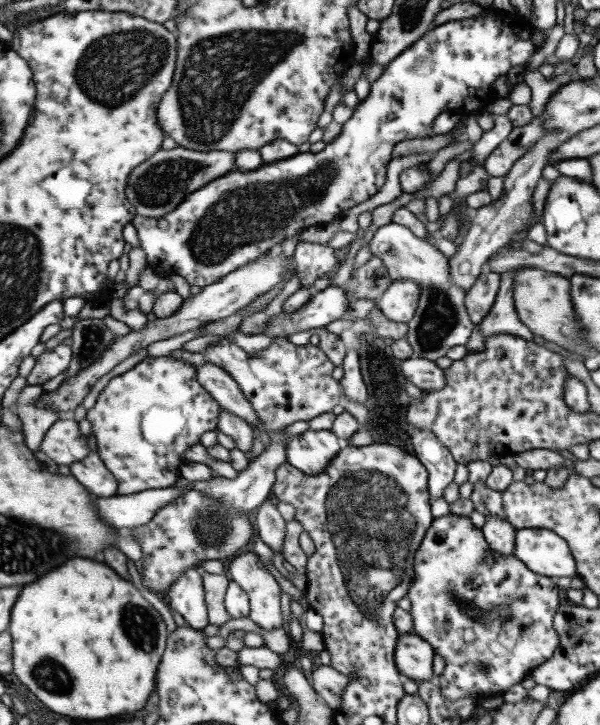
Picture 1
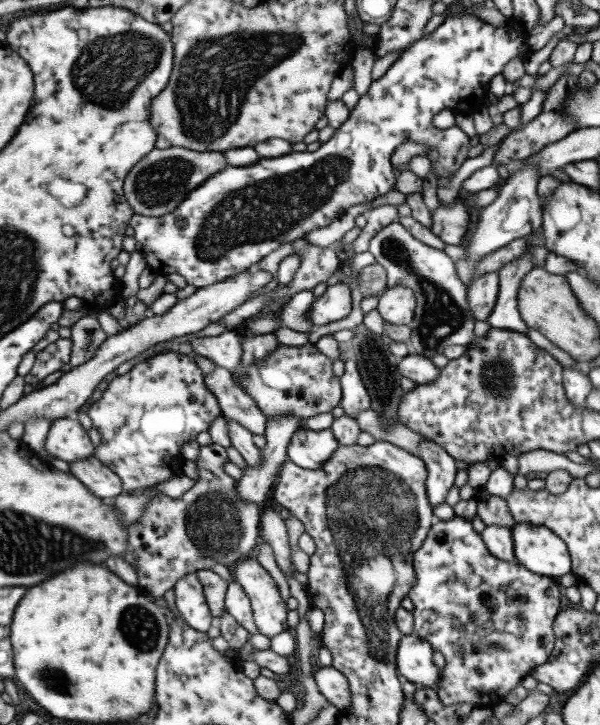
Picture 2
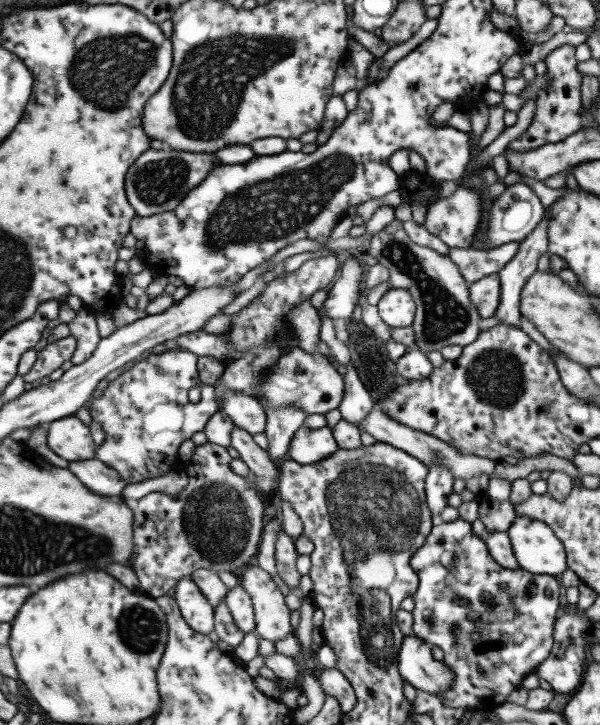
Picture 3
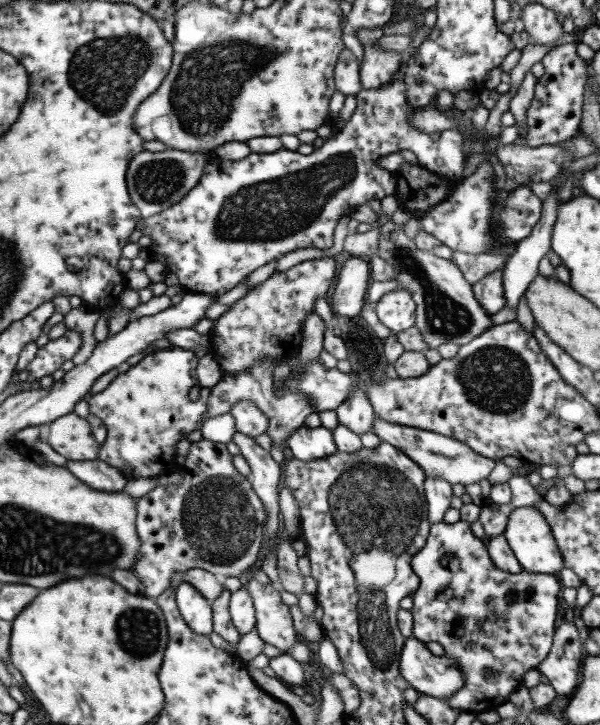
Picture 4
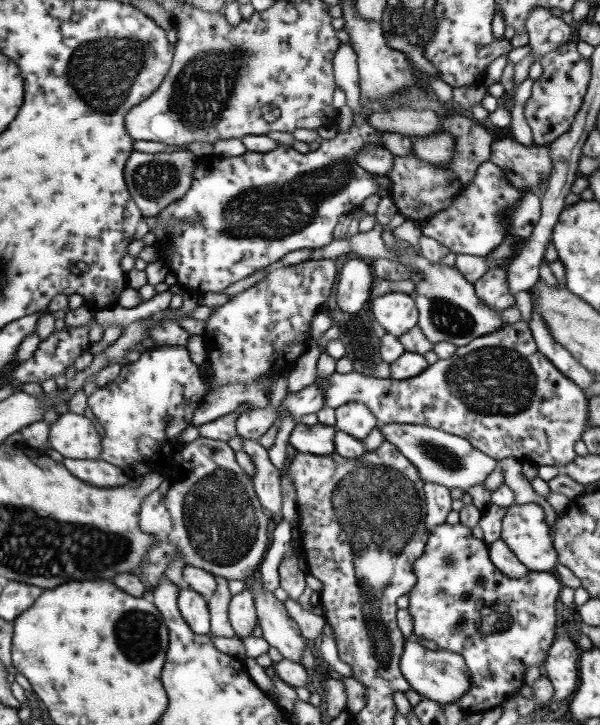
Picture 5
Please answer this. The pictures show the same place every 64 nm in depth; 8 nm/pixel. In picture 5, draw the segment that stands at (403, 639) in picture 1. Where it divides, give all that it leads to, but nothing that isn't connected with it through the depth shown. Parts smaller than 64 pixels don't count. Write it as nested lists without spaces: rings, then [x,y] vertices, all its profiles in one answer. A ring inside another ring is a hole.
[[[405,640],[403,654],[399,660],[399,670],[403,678],[409,682],[411,690],[415,690],[421,698],[429,698],[439,704],[457,704],[459,698],[465,696],[465,692],[471,688],[471,672],[465,666],[465,660],[457,652],[449,650],[427,650],[419,646],[415,640]]]

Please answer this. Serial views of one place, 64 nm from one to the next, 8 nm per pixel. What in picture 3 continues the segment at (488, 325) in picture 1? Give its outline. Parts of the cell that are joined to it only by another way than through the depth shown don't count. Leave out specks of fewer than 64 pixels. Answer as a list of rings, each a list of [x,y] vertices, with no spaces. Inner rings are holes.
[[[545,210],[543,220],[533,228],[527,238],[519,242],[517,254],[497,272],[499,284],[501,284],[501,296],[495,316],[501,320],[503,326],[517,326],[525,328],[519,318],[519,296],[527,280],[537,272],[537,258],[547,252],[547,228],[549,228],[551,216],[549,210]]]

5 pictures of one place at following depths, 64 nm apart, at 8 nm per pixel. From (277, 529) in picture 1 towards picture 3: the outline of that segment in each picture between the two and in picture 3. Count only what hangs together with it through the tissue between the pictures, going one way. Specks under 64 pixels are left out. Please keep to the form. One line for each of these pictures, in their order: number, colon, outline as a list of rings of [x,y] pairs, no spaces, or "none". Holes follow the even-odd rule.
2: [[[263,508],[261,514],[261,528],[263,528],[263,540],[273,548],[275,560],[283,574],[293,576],[293,550],[289,544],[289,534],[285,520],[271,508]]]
3: [[[279,524],[279,532],[277,532],[277,540],[275,540],[275,560],[277,560],[277,572],[281,576],[281,580],[287,584],[289,590],[299,588],[301,584],[301,574],[297,570],[297,548],[295,542],[289,534],[285,534],[283,524]]]

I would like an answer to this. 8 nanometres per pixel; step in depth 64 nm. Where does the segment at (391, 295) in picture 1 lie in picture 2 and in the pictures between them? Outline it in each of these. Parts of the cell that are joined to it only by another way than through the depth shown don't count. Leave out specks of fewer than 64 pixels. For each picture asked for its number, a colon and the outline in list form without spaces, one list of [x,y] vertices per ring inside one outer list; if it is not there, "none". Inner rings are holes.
2: [[[407,286],[385,288],[377,300],[377,312],[389,324],[409,326],[413,322],[413,310],[415,296],[413,290]]]

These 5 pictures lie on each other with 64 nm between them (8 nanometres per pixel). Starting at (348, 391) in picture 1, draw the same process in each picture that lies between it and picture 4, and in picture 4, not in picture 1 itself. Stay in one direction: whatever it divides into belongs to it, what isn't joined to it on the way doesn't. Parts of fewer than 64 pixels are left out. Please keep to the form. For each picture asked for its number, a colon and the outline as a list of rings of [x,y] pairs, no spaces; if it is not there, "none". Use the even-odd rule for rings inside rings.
2: [[[347,356],[347,360],[345,360],[345,372],[341,376],[341,382],[343,382],[341,408],[349,418],[355,420],[359,412],[371,408],[371,394],[367,392],[367,386],[363,384],[359,364],[351,356]]]
3: [[[351,362],[345,368],[347,368],[347,372],[343,374],[345,396],[343,396],[343,404],[341,404],[339,412],[341,412],[343,420],[347,420],[359,428],[375,406],[373,406],[371,392],[367,392],[367,388],[363,386],[363,382],[359,380],[359,374],[351,366]]]
4: [[[355,386],[351,390],[351,396],[337,408],[337,422],[343,424],[347,430],[351,430],[357,436],[371,432],[375,424],[375,412],[363,388]]]

